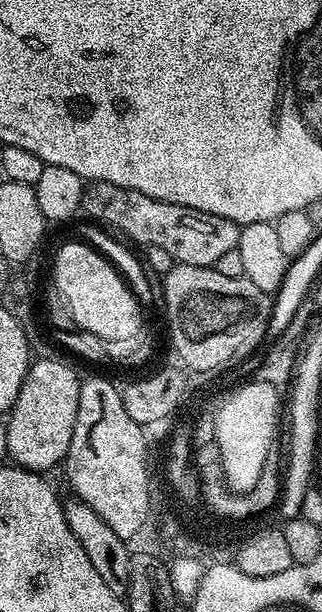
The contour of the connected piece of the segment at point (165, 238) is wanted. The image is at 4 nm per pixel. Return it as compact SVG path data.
M96 179L88 182L83 189L82 214L88 220L107 229L120 231L120 236L128 235L144 248L157 245L164 248L175 263L214 267L224 253L236 250L239 246L240 224L213 213L201 213L185 205L173 205L169 201L157 201L137 193L137 189L125 189L121 185L109 185L109 181Z

